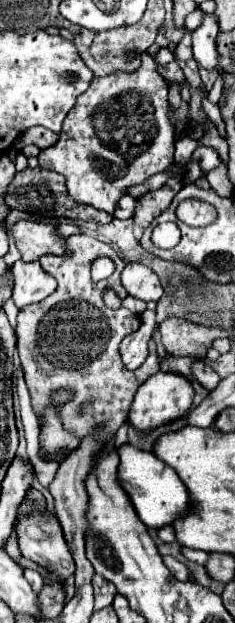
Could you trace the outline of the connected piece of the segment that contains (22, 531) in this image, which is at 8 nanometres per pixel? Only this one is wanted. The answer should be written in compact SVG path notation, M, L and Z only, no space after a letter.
M35 512L33 516L25 514L25 518L17 526L17 536L19 550L25 558L47 568L61 582L73 576L75 572L73 556L63 538L61 524L51 512L47 514Z

